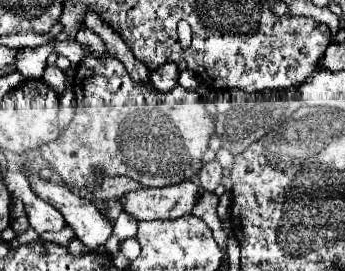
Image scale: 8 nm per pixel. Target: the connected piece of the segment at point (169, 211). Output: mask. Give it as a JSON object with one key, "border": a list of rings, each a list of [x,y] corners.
{"border":[[[181,181],[177,185],[159,189],[141,189],[127,193],[121,205],[139,221],[153,219],[179,219],[189,215],[199,201],[199,191],[193,181]]]}

